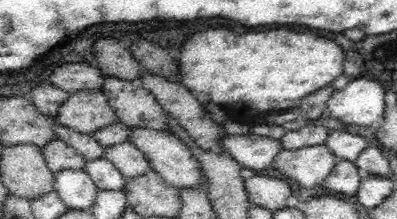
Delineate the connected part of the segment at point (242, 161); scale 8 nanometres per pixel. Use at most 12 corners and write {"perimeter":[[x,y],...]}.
{"perimeter":[[231,135],[228,154],[254,172],[271,168],[287,150],[281,140]]}

